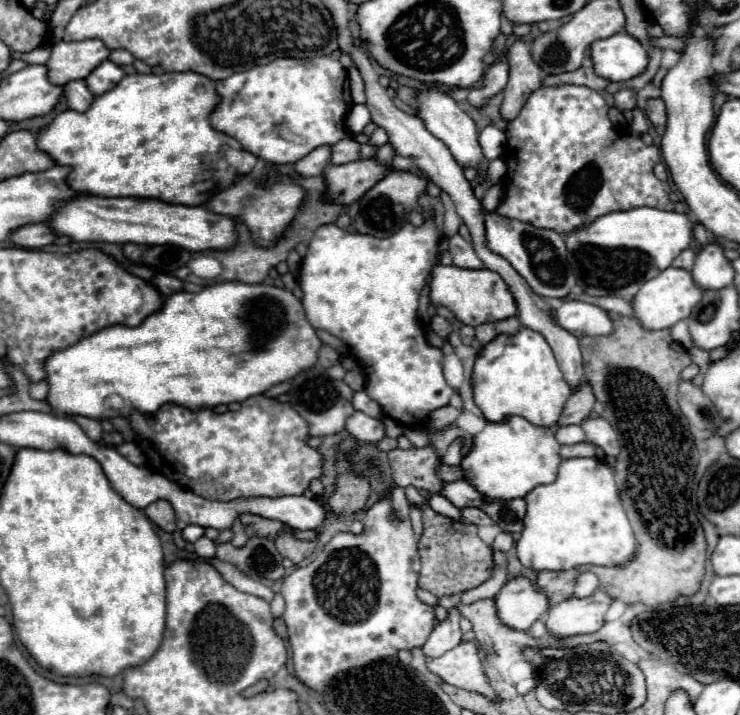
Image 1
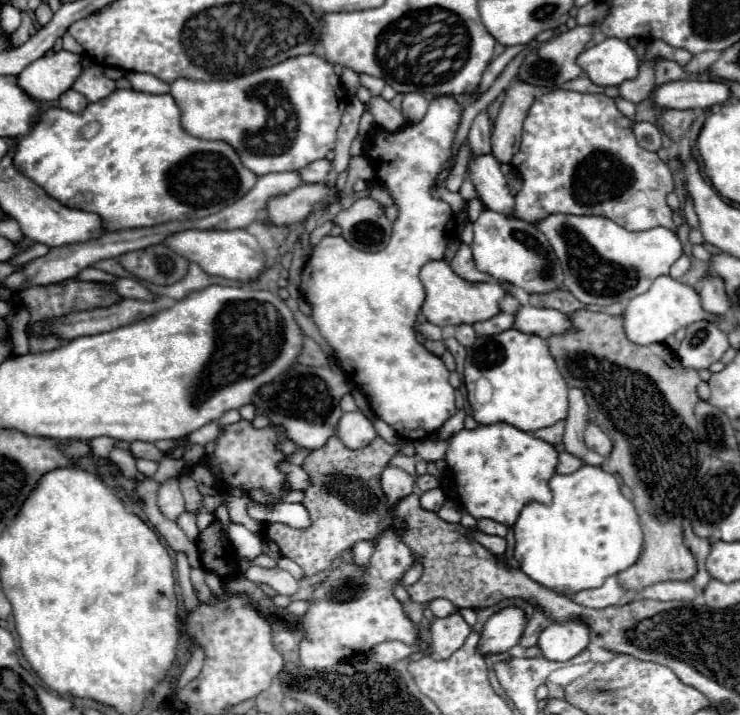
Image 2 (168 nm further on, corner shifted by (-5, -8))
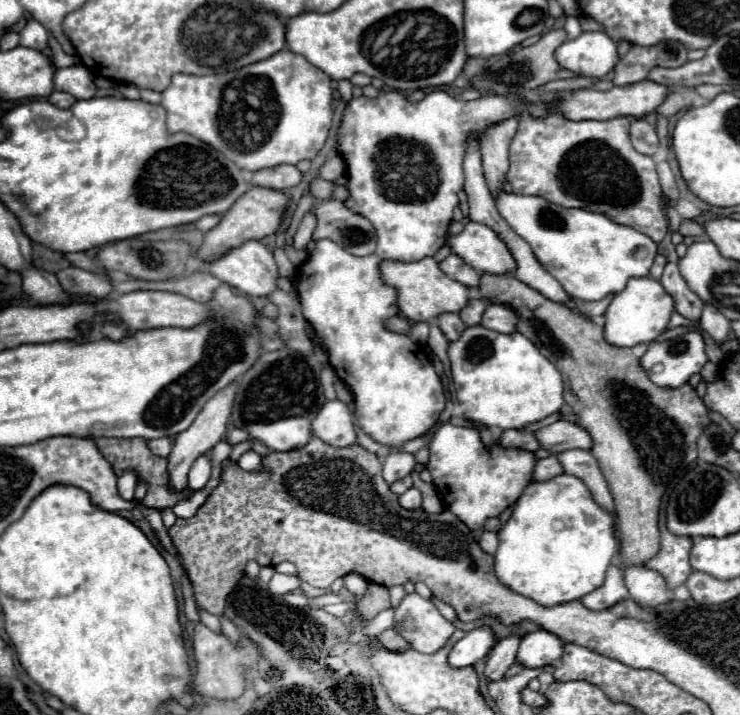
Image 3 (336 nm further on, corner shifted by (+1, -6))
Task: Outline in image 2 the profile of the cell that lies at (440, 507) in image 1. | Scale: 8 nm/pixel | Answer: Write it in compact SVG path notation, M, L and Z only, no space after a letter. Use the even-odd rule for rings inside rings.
M477 534L477 542L481 542L487 550L491 550L493 554L501 556L505 554L505 548L507 548L507 542L505 538L501 536L489 536L489 534Z

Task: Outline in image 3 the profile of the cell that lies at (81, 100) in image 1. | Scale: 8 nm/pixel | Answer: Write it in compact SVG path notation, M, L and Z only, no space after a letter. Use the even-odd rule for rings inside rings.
M53 92L49 96L51 104L55 104L57 108L71 108L71 104L75 104L75 98L71 94L65 94L65 92Z

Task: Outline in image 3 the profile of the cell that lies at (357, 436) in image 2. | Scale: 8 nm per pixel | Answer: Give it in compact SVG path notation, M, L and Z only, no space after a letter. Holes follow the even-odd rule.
M327 400L319 410L319 416L311 422L311 432L331 446L351 446L355 444L353 414L341 400Z

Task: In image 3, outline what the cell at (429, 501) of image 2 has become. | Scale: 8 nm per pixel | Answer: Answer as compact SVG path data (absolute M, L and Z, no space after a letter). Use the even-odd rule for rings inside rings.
M409 488L405 494L399 496L399 504L407 510L415 510L421 508L421 492L417 488Z

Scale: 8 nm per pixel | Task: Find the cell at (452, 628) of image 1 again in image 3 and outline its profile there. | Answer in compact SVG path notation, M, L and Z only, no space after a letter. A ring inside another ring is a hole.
M417 592L407 594L401 604L395 608L395 620L412 619L414 627L404 629L405 640L409 646L423 654L437 652L449 636L455 632L455 626L445 620L439 610Z

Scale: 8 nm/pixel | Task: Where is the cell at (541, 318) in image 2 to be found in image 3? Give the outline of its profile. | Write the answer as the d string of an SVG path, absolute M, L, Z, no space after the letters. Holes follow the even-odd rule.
M489 304L487 312L483 312L483 320L479 322L483 328L513 334L517 330L517 316L511 306L505 304Z

